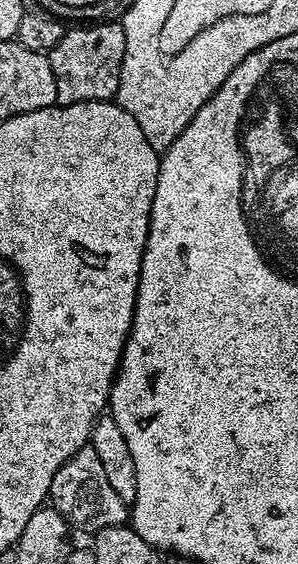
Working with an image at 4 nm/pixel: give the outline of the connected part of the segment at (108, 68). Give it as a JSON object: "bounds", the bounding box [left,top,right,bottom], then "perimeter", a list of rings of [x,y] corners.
{"bounds":[47,21,125,107],"perimeter":[[[93,21],[85,26],[89,27],[70,26],[59,41],[59,45],[55,45],[55,49],[47,52],[51,73],[55,73],[57,103],[63,107],[72,103],[104,103],[112,100],[119,89],[125,52],[125,30],[117,21]]]}

